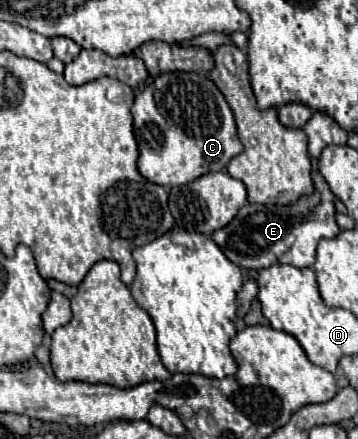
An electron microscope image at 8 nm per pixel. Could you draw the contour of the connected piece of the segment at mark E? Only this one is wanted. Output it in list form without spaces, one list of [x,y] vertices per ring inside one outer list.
[[[313,170],[311,178],[315,182],[313,196],[301,196],[291,206],[265,206],[265,204],[245,204],[237,218],[229,222],[225,228],[213,232],[213,242],[221,248],[221,252],[239,268],[247,270],[263,270],[271,264],[289,264],[295,268],[313,266],[315,248],[321,238],[333,238],[339,234],[335,224],[335,196],[331,194],[323,176]]]

